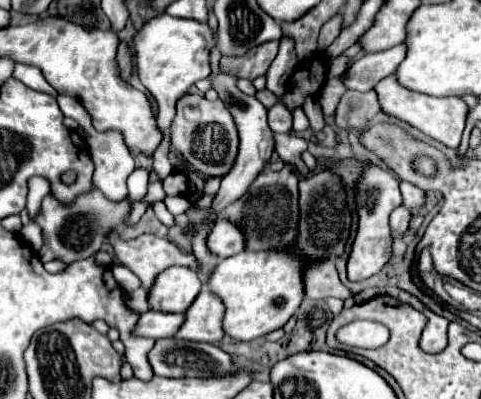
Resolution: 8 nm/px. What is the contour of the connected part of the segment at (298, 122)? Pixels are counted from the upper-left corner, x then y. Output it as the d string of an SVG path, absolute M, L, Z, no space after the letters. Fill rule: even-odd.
M295 108L295 112L293 112L293 130L303 132L307 128L309 128L309 120L307 120L303 108Z

